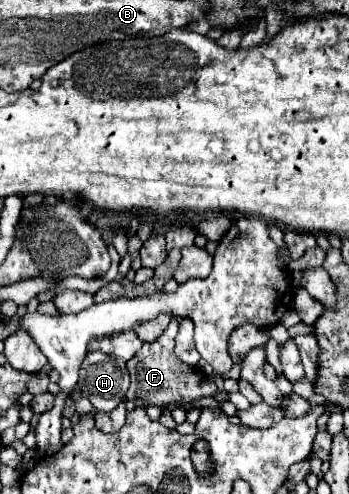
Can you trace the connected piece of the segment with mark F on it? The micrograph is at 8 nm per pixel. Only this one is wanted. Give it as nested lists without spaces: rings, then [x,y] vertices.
[[[172,318],[168,328],[154,340],[154,342],[144,342],[142,348],[126,362],[126,368],[130,372],[130,390],[128,390],[128,400],[134,402],[136,406],[148,408],[148,406],[166,406],[170,402],[182,402],[190,404],[192,400],[198,400],[202,396],[212,396],[216,394],[216,384],[202,374],[198,368],[190,368],[188,364],[176,360],[176,354],[172,352],[172,344],[178,332],[178,320]]]

